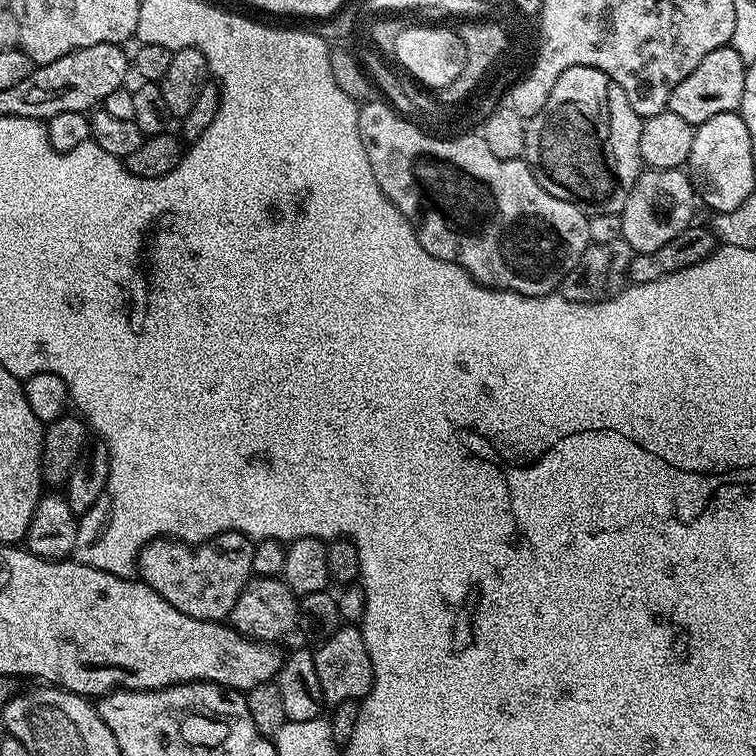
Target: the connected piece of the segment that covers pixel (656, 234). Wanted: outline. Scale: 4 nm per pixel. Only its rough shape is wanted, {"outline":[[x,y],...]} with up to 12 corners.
{"outline":[[648,168],[618,215],[633,253],[693,223],[687,171]]}

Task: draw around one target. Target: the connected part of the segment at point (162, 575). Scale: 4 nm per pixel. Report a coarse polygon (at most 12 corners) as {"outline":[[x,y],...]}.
{"outline":[[151,540],[138,576],[190,618],[229,619],[254,544]]}

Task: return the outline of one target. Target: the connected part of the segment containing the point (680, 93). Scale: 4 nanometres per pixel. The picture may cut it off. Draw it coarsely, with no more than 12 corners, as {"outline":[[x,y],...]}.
{"outline":[[730,46],[710,50],[668,99],[693,126],[737,111],[748,73]]}

